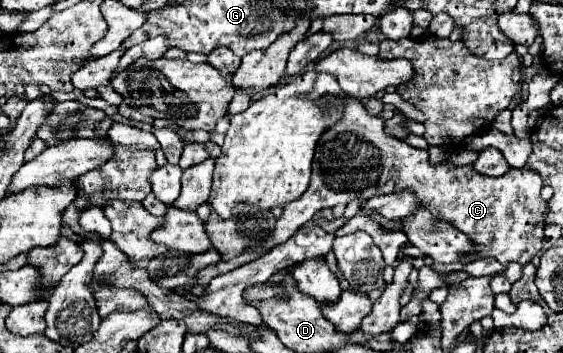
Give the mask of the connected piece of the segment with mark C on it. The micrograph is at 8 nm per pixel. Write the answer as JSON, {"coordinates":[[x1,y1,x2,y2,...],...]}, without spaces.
{"coordinates":[[351,99,345,107,343,119,335,123,335,127,325,131,319,149,315,149,309,189,295,203,287,203,281,219,277,219,271,239,267,239,263,247,247,247,239,257,233,257,229,261,221,259,219,263,205,267,203,271,199,271,195,281,181,287,181,291,189,291,195,285,207,287,207,283,211,283,215,275,233,271,253,261,255,257,261,257,263,253,271,251,271,247,285,243,301,225,311,221,311,217,321,209,335,207,339,203,347,205,353,199,365,201,375,195,387,195,403,189,413,191,421,205,425,205,435,217,451,223,471,239,477,255,463,257,461,263,495,257,505,267,511,261,525,265,541,251,543,243,543,215,547,213,547,203,539,197,541,187,541,177,529,169,509,169,501,177,487,177,477,173,473,165,431,165,427,151,415,149,405,141,389,137,385,133,385,121,381,117,369,115,357,99]]}

